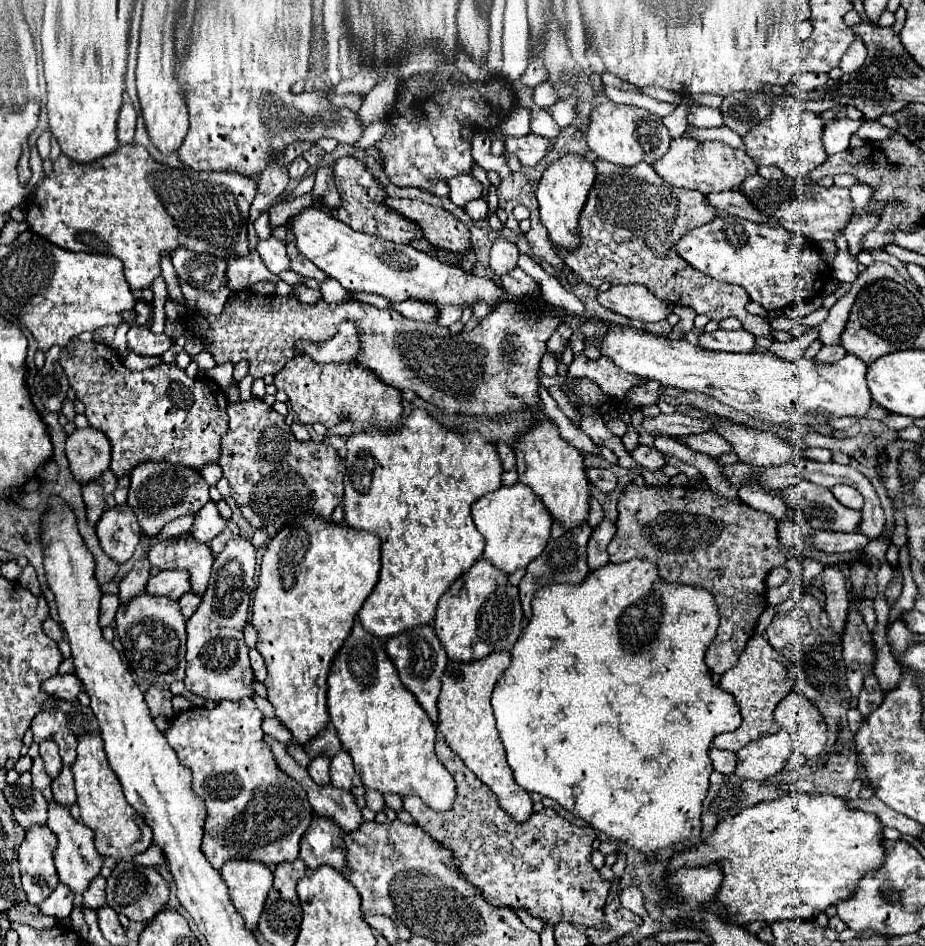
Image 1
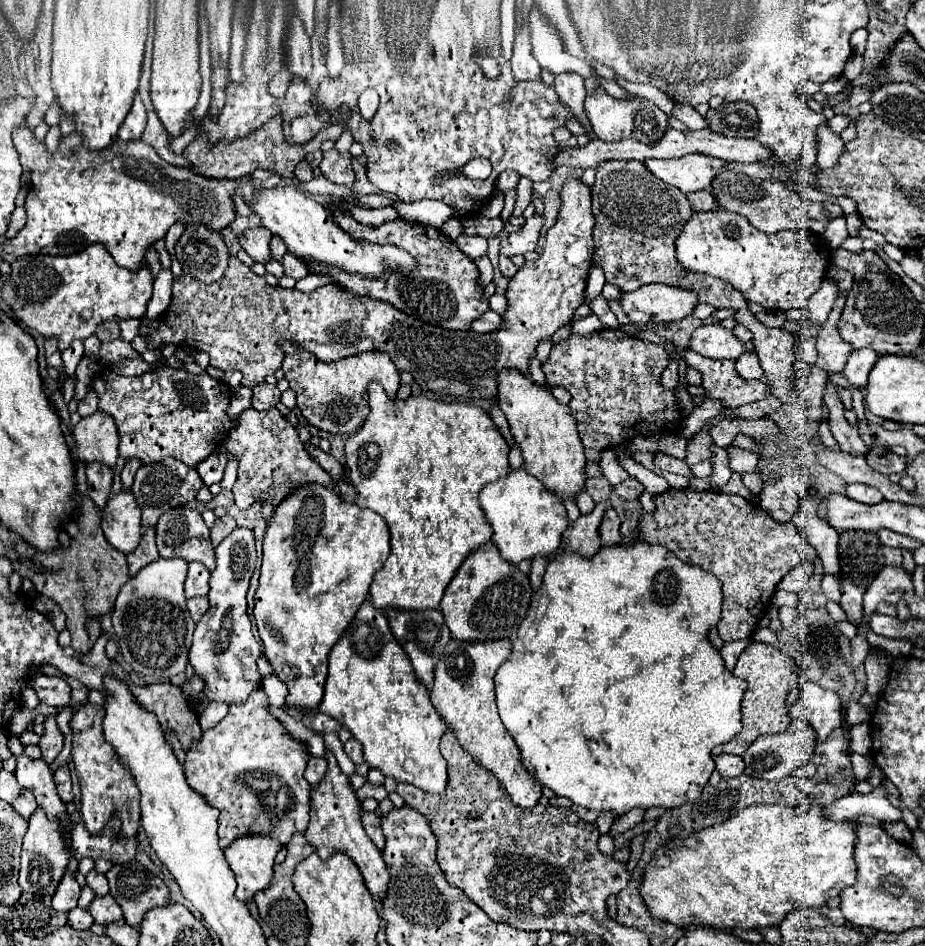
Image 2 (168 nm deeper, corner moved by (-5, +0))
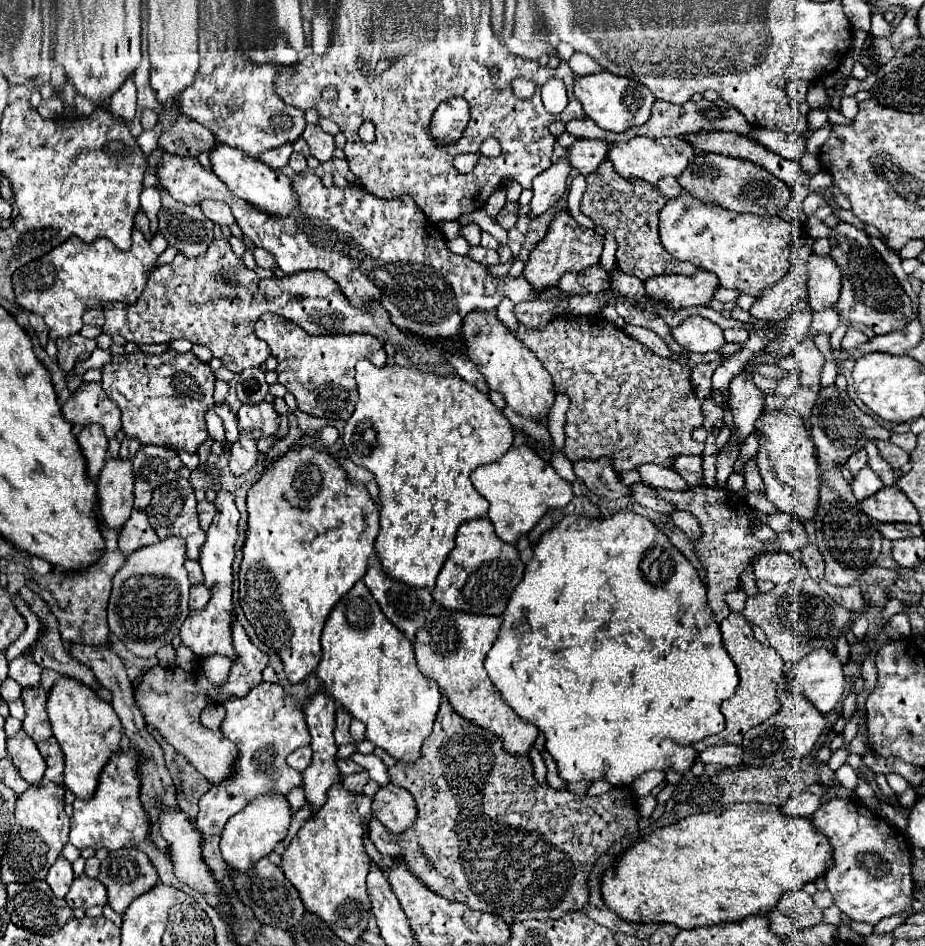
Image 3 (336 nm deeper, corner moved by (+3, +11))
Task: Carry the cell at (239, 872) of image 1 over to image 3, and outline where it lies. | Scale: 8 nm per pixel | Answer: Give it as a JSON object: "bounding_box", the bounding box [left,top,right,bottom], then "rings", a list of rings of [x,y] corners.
{"bounding_box":[221,796,291,874],"rings":[[[259,796],[251,800],[241,812],[231,816],[221,832],[221,856],[229,868],[245,874],[255,862],[267,856],[287,834],[291,822],[291,808],[283,796]]]}

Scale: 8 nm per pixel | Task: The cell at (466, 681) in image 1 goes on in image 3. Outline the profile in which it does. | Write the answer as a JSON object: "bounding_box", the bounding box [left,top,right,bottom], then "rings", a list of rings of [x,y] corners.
{"bounding_box":[415,604,537,756],"rings":[[[437,604],[431,606],[427,626],[417,632],[415,656],[419,670],[439,684],[441,694],[449,700],[451,708],[471,724],[491,732],[503,744],[503,750],[513,756],[529,756],[529,750],[537,738],[537,732],[525,720],[519,720],[507,704],[503,704],[499,692],[491,684],[483,660],[497,640],[501,628],[501,616],[471,616],[465,612],[445,612]]]}

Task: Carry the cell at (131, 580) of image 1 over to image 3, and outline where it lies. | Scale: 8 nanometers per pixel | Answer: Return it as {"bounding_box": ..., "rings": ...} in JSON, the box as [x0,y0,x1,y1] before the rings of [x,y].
{"bounding_box":[119,512,159,556],"rings":[[[133,512],[131,518],[127,520],[125,528],[119,532],[119,550],[129,556],[135,550],[155,544],[159,542],[159,538],[155,536],[153,528],[149,526],[149,520],[145,516],[145,512]]]}

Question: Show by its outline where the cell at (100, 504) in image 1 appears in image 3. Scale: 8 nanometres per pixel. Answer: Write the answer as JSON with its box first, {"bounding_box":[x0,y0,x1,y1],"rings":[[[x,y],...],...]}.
{"bounding_box":[77,424,107,480],"rings":[[[91,424],[91,428],[81,430],[81,434],[77,436],[77,442],[87,462],[87,476],[91,480],[97,480],[107,460],[107,438],[103,436],[103,430],[97,424]]]}

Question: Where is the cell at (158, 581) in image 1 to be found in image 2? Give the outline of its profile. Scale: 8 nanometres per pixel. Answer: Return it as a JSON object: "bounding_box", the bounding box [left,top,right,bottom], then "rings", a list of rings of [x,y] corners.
{"bounding_box":[185,563,209,597],"rings":[[[189,563],[189,577],[185,581],[185,595],[199,597],[209,593],[209,571],[203,563]]]}

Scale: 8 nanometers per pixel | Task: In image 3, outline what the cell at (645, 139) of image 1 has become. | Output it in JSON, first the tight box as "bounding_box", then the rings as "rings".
{"bounding_box":[575,72,655,132],"rings":[[[611,72],[579,76],[575,80],[575,98],[583,104],[585,114],[599,128],[609,130],[609,132],[625,132],[633,126],[645,124],[651,116],[651,106],[655,102],[655,96],[649,92],[647,86],[643,86],[631,78],[615,76]]]}

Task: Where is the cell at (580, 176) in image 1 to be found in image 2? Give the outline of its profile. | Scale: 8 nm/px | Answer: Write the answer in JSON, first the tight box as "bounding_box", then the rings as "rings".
{"bounding_box":[141,179,593,399],"rings":[[[567,179],[561,193],[563,205],[557,217],[557,223],[547,231],[543,253],[537,261],[525,261],[525,265],[515,273],[509,281],[507,299],[509,309],[503,313],[505,323],[499,331],[479,335],[475,331],[449,331],[441,327],[427,325],[419,319],[403,315],[391,307],[391,303],[383,303],[377,299],[363,299],[359,295],[351,295],[351,291],[341,289],[339,285],[323,285],[311,293],[301,293],[297,289],[281,289],[271,287],[263,277],[255,275],[245,263],[237,257],[229,257],[227,275],[223,279],[207,285],[193,275],[181,273],[173,279],[173,295],[167,311],[159,315],[149,325],[141,325],[141,337],[147,335],[149,349],[163,349],[167,343],[177,347],[189,347],[195,351],[203,351],[209,355],[209,365],[221,371],[237,369],[243,373],[241,385],[255,387],[265,381],[267,375],[273,375],[283,361],[283,353],[277,347],[279,337],[295,339],[299,347],[311,351],[319,361],[337,361],[343,357],[359,355],[365,351],[383,351],[391,357],[399,371],[409,371],[415,377],[415,383],[427,389],[433,395],[453,395],[453,397],[483,397],[493,399],[497,395],[497,373],[503,367],[515,367],[521,373],[527,373],[529,359],[535,353],[539,339],[551,337],[559,327],[567,325],[573,317],[573,311],[585,301],[587,275],[593,259],[593,213],[591,213],[591,195],[589,187],[581,179]]]}

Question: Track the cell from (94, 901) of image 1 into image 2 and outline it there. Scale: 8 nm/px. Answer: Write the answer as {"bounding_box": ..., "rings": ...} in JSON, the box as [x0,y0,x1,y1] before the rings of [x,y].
{"bounding_box":[87,869,109,895],"rings":[[[91,869],[87,873],[87,885],[97,893],[97,895],[107,895],[109,893],[109,885],[107,885],[107,877],[103,873],[97,873],[95,869]]]}

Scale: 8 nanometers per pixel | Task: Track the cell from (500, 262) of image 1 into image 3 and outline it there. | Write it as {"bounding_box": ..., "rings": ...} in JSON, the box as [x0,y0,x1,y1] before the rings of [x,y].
{"bounding_box":[529,158,571,218],"rings":[[[563,158],[557,164],[553,164],[551,168],[547,168],[545,172],[541,172],[539,176],[535,176],[533,200],[531,200],[531,204],[535,204],[535,206],[531,206],[529,218],[543,214],[547,208],[551,208],[563,196],[563,192],[567,188],[569,172],[571,172],[571,164],[567,158]]]}

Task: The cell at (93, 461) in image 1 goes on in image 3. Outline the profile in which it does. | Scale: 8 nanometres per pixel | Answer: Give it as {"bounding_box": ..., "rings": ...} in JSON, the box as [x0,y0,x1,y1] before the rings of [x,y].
{"bounding_box":[61,382,119,440],"rings":[[[99,382],[81,384],[81,388],[67,400],[61,408],[67,422],[77,426],[99,424],[105,430],[105,436],[111,440],[119,432],[119,408],[103,392]]]}

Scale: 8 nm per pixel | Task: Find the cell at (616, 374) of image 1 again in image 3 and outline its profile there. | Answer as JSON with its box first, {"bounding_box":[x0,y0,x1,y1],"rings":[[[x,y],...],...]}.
{"bounding_box":[517,314,703,474],"rings":[[[561,314],[555,316],[543,330],[529,330],[525,326],[519,326],[517,338],[539,358],[543,368],[551,374],[555,390],[567,392],[571,396],[563,446],[563,452],[571,462],[607,456],[613,460],[615,470],[621,474],[625,470],[635,470],[639,464],[647,462],[671,466],[671,460],[679,454],[703,452],[703,444],[691,438],[691,430],[703,424],[703,400],[695,396],[689,366],[655,356],[647,346],[627,336],[621,328],[593,314]]]}

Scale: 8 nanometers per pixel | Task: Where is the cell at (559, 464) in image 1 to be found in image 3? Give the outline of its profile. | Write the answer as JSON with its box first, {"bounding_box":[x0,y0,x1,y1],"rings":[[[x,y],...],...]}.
{"bounding_box":[461,312,557,422],"rings":[[[487,312],[487,316],[467,316],[467,324],[463,324],[461,334],[467,336],[467,348],[471,348],[469,358],[485,376],[489,388],[499,392],[507,406],[511,406],[519,416],[545,422],[557,394],[553,380],[539,360],[531,356],[531,352],[503,326],[495,312]]]}

